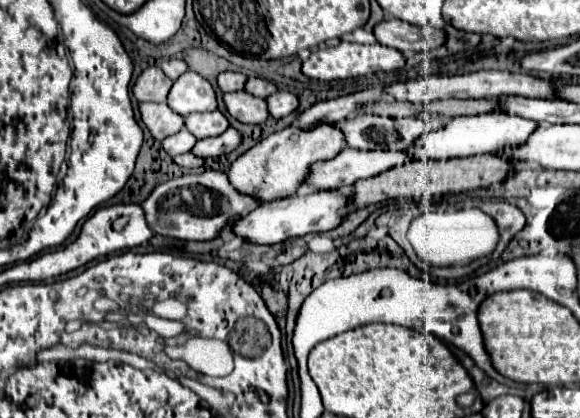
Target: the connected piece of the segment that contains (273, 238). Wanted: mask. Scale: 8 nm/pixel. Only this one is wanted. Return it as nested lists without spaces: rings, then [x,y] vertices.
[[[314,191],[308,195],[292,195],[276,201],[268,201],[258,205],[252,213],[246,217],[240,217],[232,221],[234,235],[242,237],[248,243],[254,245],[274,245],[282,243],[290,237],[302,237],[308,233],[322,233],[338,227],[342,219],[348,215],[348,195],[342,195],[340,191]]]

